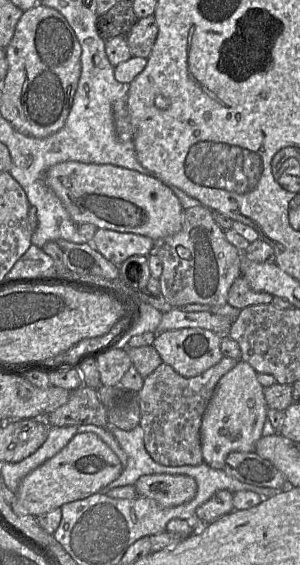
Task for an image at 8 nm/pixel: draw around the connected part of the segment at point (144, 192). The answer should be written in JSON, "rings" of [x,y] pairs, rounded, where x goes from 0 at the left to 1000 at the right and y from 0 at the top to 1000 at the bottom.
{"rings":[[[220,285],[160,297],[147,319],[257,398],[303,395],[327,405],[467,414],[510,425],[607,404],[613,370],[597,352],[563,329],[507,310],[370,290]]]}

